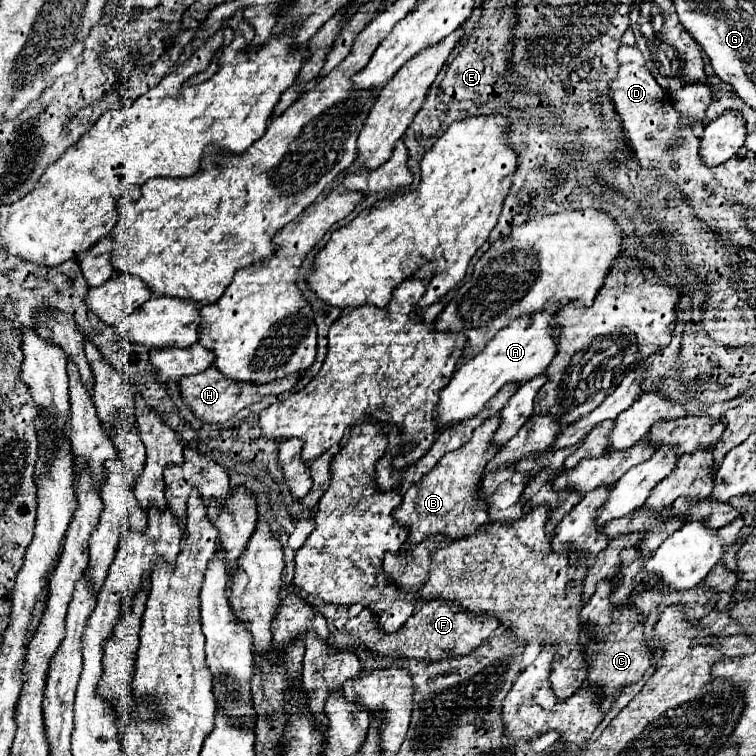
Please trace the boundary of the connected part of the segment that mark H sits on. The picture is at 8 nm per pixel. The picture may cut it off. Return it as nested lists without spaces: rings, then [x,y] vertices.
[[[208,367],[202,373],[182,377],[180,379],[180,391],[182,391],[182,399],[194,411],[196,417],[200,417],[206,423],[224,423],[230,417],[234,417],[240,409],[260,401],[260,397],[264,397],[264,395],[280,395],[284,391],[290,391],[298,383],[298,379],[300,379],[300,373],[296,373],[296,375],[292,373],[292,375],[286,375],[282,379],[276,379],[276,381],[270,381],[270,383],[262,383],[262,385],[258,385],[258,383],[242,383],[242,381],[226,379],[216,367]]]

